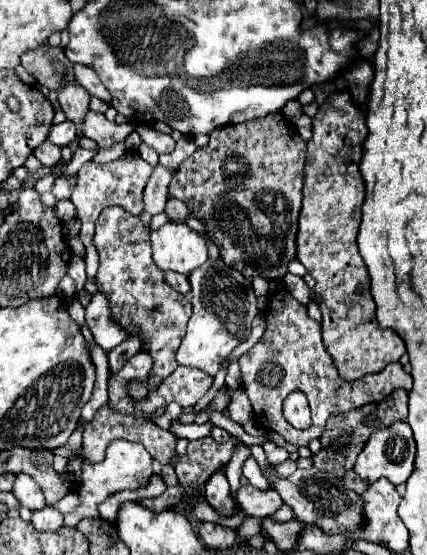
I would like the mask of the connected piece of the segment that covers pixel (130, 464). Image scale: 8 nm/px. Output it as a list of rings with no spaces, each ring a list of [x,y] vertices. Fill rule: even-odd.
[[[114,440],[106,448],[106,458],[100,464],[88,464],[82,458],[82,468],[80,468],[80,482],[76,488],[76,494],[80,496],[80,506],[64,516],[64,526],[76,526],[82,518],[100,518],[98,514],[98,504],[104,502],[108,496],[120,490],[136,490],[148,482],[152,476],[152,456],[146,452],[142,444],[134,444],[128,440]]]

